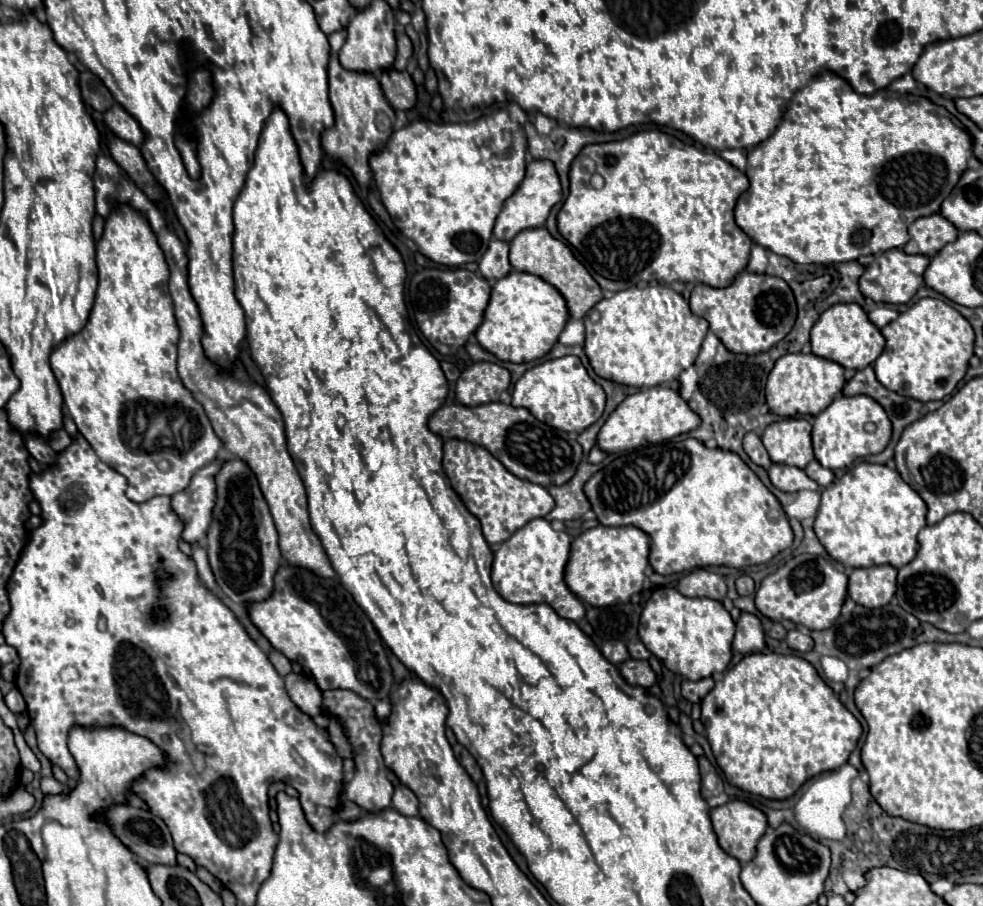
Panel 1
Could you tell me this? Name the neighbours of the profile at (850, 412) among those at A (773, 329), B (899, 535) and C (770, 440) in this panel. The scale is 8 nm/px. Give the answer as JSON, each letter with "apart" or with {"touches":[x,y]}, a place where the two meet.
{"A":"apart","B":{"touches":[854,464]},"C":{"touches":[811,442]}}

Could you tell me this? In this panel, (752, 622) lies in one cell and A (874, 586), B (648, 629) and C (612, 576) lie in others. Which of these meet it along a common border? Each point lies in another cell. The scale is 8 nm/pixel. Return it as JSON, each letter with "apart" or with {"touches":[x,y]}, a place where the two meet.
{"A":"apart","B":{"touches":[733,637]},"C":"apart"}

